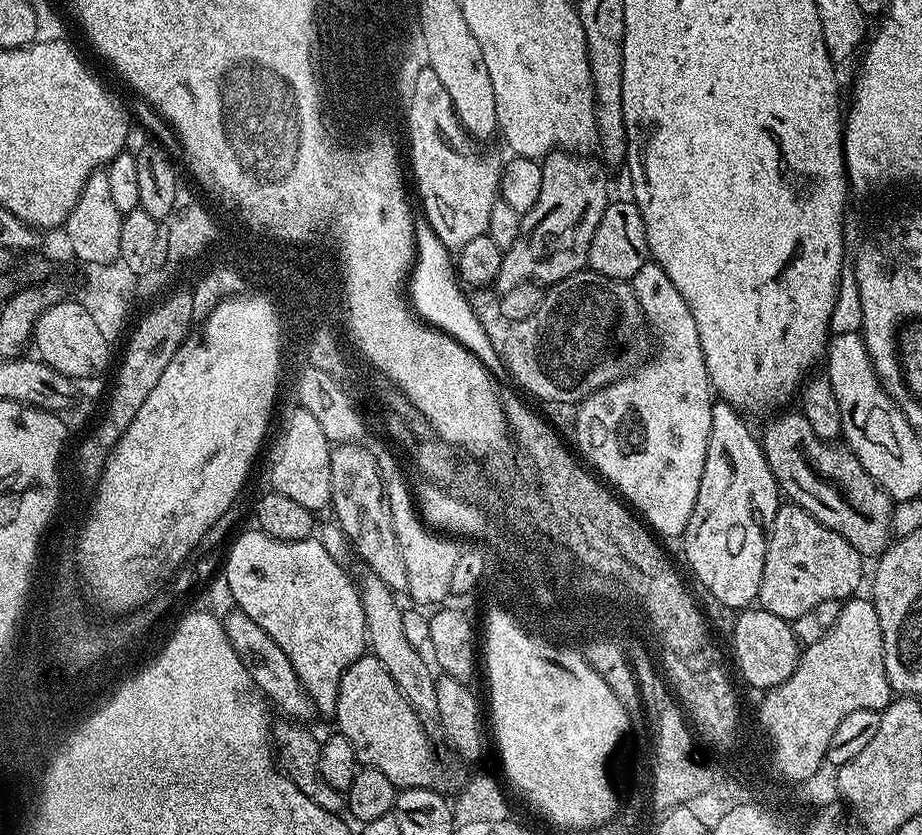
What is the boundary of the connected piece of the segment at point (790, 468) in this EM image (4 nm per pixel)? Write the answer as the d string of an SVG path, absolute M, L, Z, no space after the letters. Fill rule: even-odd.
M784 410L773 415L776 417L773 418L772 424L765 426L764 436L762 432L766 462L774 474L781 493L791 503L796 504L802 510L806 510L815 520L826 525L829 530L836 532L842 538L846 538L846 542L850 542L850 546L854 546L854 550L858 550L861 557L879 558L888 549L889 543L893 539L892 510L894 501L877 486L874 478L870 478L870 474L866 474L866 470L862 470L862 462L858 462L856 456L847 450L836 452L835 447L837 445L833 441L822 440L818 434L814 434L810 422L806 422L803 411L788 411ZM836 488L848 492L848 500L844 500L843 494Z

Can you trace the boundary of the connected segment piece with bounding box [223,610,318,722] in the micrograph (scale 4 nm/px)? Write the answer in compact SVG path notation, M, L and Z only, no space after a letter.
M232 610L229 616L223 617L223 622L226 638L230 638L230 646L234 646L234 654L238 654L242 666L246 666L250 674L253 685L263 694L267 703L273 709L276 707L284 715L281 717L292 722L308 722L304 720L317 719L316 707L302 686L294 666L290 666L290 658L282 654L282 646L278 646L278 642L274 642L274 638L270 638L270 634L266 634L266 630L262 630L244 612Z

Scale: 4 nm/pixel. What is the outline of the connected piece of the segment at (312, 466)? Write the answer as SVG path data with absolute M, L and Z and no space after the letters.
M297 407L295 411L284 428L280 457L272 464L271 487L307 508L327 509L331 505L330 460L333 445L326 434L322 434L322 426L318 426L314 414L302 407Z

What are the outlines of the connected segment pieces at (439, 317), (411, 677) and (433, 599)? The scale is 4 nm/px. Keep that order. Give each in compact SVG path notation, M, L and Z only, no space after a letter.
M414 200L410 202L410 206L416 244L416 259L413 261L413 270L408 280L408 296L413 311L425 323L431 324L433 328L454 337L460 345L466 346L497 381L506 380L507 364L502 361L498 349L493 346L491 333L484 328L464 294L465 289L459 281L459 276L456 275L451 249L445 246L438 238L437 232L430 226L424 205L420 201Z
M365 571L363 575L364 577L358 580L358 587L364 611L367 647L370 649L371 655L378 658L378 662L386 670L386 674L390 674L390 678L394 678L398 690L406 698L406 702L410 702L410 706L420 715L420 719L424 721L425 725L435 725L440 718L436 676L430 665L422 658L422 654L418 654L418 650L414 650L414 646L410 646L410 642L406 642L406 634L402 631L404 608L396 601L399 600L397 593L392 592L390 586L386 586L386 582L382 582L382 578L378 578L372 572Z
M385 446L375 453L377 466L384 479L384 494L387 496L387 504L390 506L390 516L393 519L394 534L397 535L398 550L401 553L402 562L406 567L407 597L413 605L420 608L435 607L443 603L445 597L450 594L450 579L454 572L454 564L460 553L457 541L451 537L436 533L428 528L418 515L413 492L405 474L398 463L393 449Z

